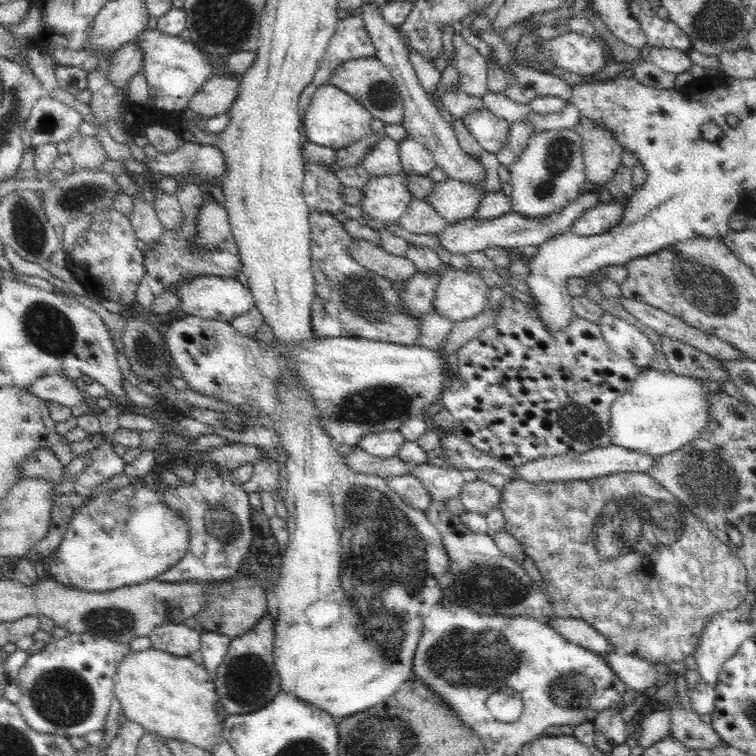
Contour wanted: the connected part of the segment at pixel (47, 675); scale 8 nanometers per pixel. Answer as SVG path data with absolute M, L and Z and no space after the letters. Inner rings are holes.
M69 633L64 638L51 638L40 652L27 657L16 679L21 694L17 705L28 726L39 733L66 737L81 737L95 730L104 730L110 702L115 698L113 693L115 674L120 661L129 651L129 643L96 637L92 633Z

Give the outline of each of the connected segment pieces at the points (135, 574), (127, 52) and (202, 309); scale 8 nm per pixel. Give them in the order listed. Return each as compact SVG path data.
M133 478L133 481L120 490L108 490L108 492L102 492L97 497L90 498L84 505L79 506L73 510L72 520L68 523L64 538L60 543L60 546L54 553L46 560L46 567L48 568L47 576L52 577L54 581L63 584L64 586L70 586L77 588L78 590L86 590L88 592L104 592L106 590L114 590L123 586L130 586L140 584L141 582L156 580L160 574L166 573L166 570L170 570L172 566L175 566L176 562L186 554L189 534L187 524L183 521L183 518L175 513L175 510L168 508L163 503L163 499L160 498L159 492L154 487L154 479L145 478Z
M135 41L127 42L115 50L107 66L108 81L114 87L126 89L132 75L141 70L142 51Z
M201 275L201 278L194 278L190 282L180 283L178 290L174 290L174 292L178 294L180 309L186 315L206 318L208 320L231 322L240 316L240 314L249 312L255 307L253 293L235 278Z

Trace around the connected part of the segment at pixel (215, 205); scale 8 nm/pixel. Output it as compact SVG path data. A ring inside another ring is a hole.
M206 197L196 220L196 242L200 247L215 249L231 235L228 213L220 199Z

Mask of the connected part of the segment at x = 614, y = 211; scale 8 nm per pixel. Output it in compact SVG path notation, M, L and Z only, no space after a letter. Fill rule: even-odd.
M614 200L596 204L574 220L570 231L587 237L602 234L620 222L624 206L623 203Z

